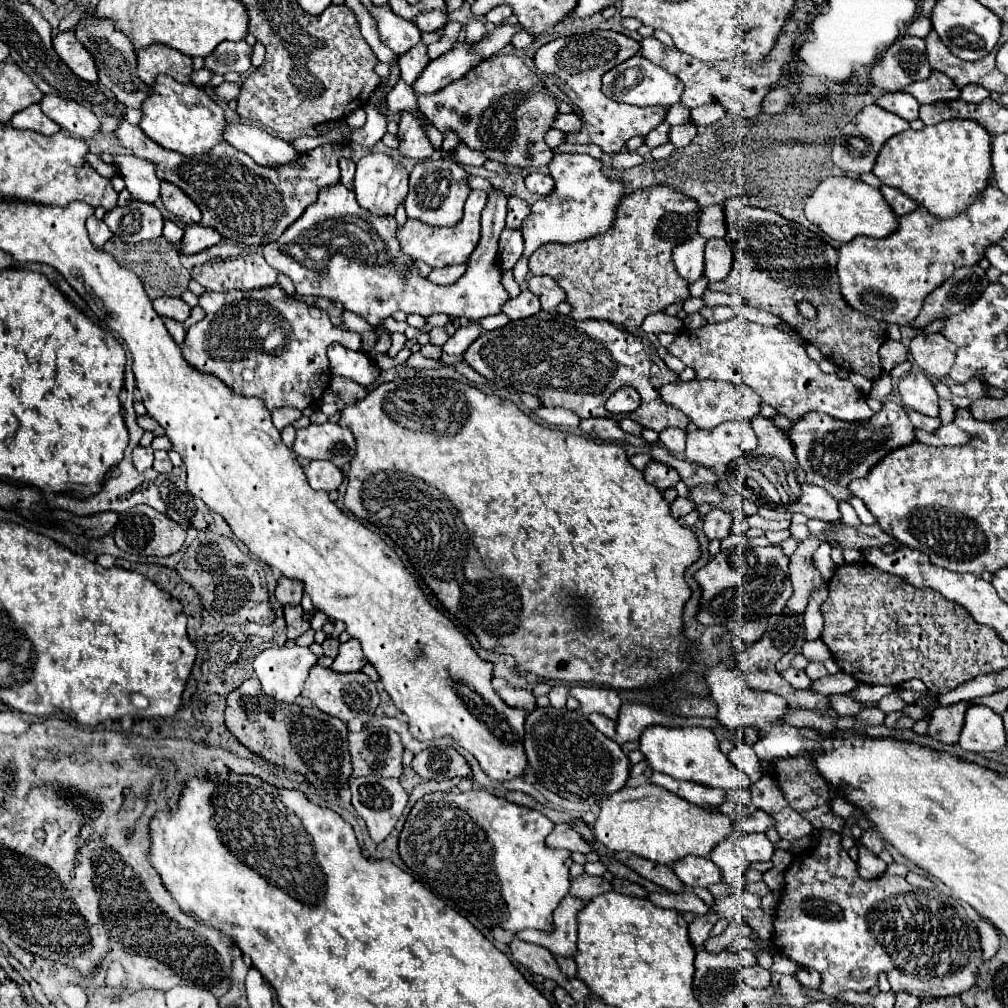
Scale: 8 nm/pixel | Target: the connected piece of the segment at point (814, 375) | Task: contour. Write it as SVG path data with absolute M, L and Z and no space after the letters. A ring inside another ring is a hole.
M731 317L715 325L707 323L697 331L683 331L669 347L669 353L695 369L697 379L749 385L763 403L791 421L797 421L807 411L821 411L841 421L865 421L873 415L865 403L865 395L855 389L849 379L825 375L819 365L807 357L805 343L799 337L791 337L777 327L747 321L745 317Z

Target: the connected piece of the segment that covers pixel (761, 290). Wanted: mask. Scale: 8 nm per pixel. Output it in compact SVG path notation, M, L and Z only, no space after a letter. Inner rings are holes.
M737 199L725 201L725 215L725 241L731 241L735 251L733 269L725 277L725 285L729 285L727 293L737 293L745 297L751 307L759 307L781 317L807 343L815 345L823 357L849 373L859 373L869 381L881 379L883 369L879 361L879 347L887 337L887 325L861 315L845 303L835 269L837 249L795 221L789 221L775 211L743 207ZM799 301L811 301L817 307L815 321L807 321L797 313L795 305Z

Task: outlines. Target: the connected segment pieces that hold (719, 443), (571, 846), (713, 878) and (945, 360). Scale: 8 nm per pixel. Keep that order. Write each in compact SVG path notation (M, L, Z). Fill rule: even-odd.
M725 421L719 427L705 431L693 429L687 433L685 459L703 467L731 463L741 453L757 445L757 435L749 421Z
M567 823L555 825L555 829L545 839L545 843L551 849L567 849L567 851L579 851L579 853L589 853L591 851L591 847Z
M683 857L673 863L673 873L687 887L709 887L723 881L721 869L709 857Z
M919 333L911 339L909 351L915 359L915 363L933 377L943 379L949 375L955 357L957 357L957 345L951 343L943 333Z

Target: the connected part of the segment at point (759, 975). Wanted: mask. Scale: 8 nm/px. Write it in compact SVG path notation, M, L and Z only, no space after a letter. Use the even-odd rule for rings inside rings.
M745 967L741 969L741 977L753 989L765 989L771 985L771 973L761 967Z

